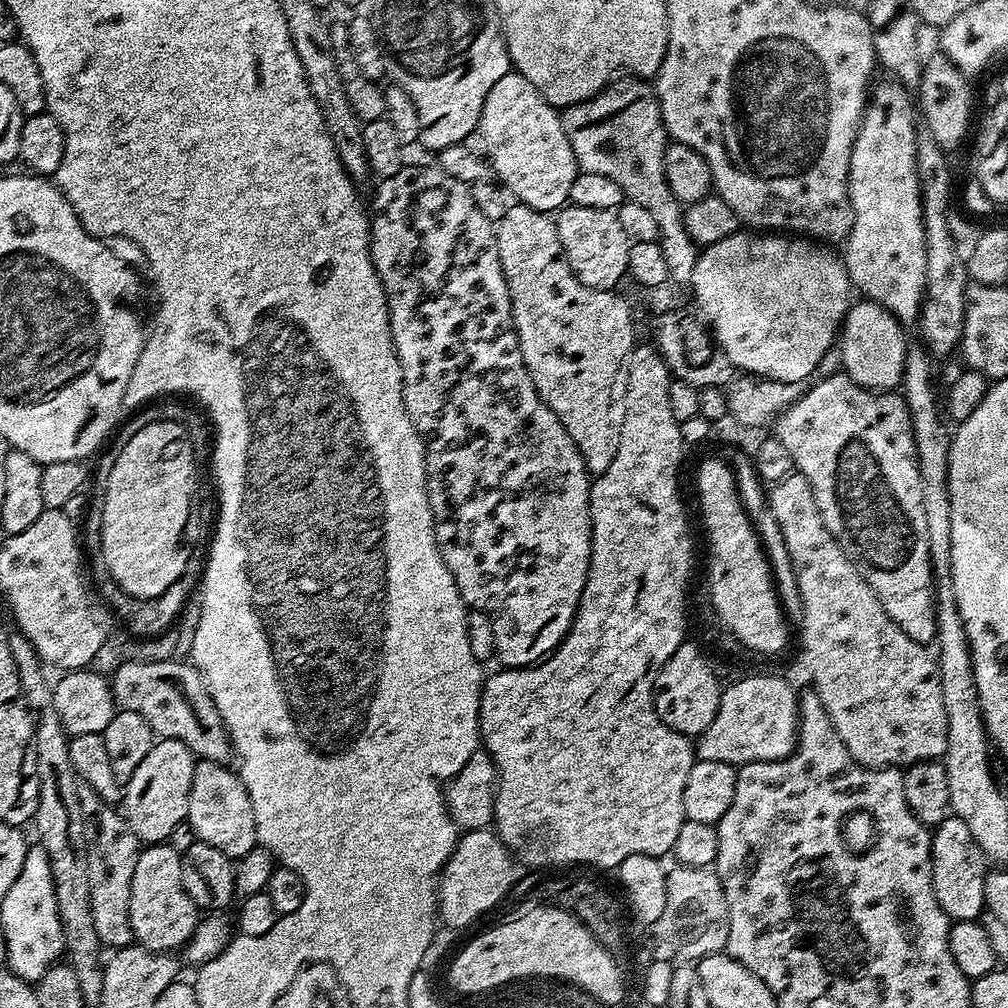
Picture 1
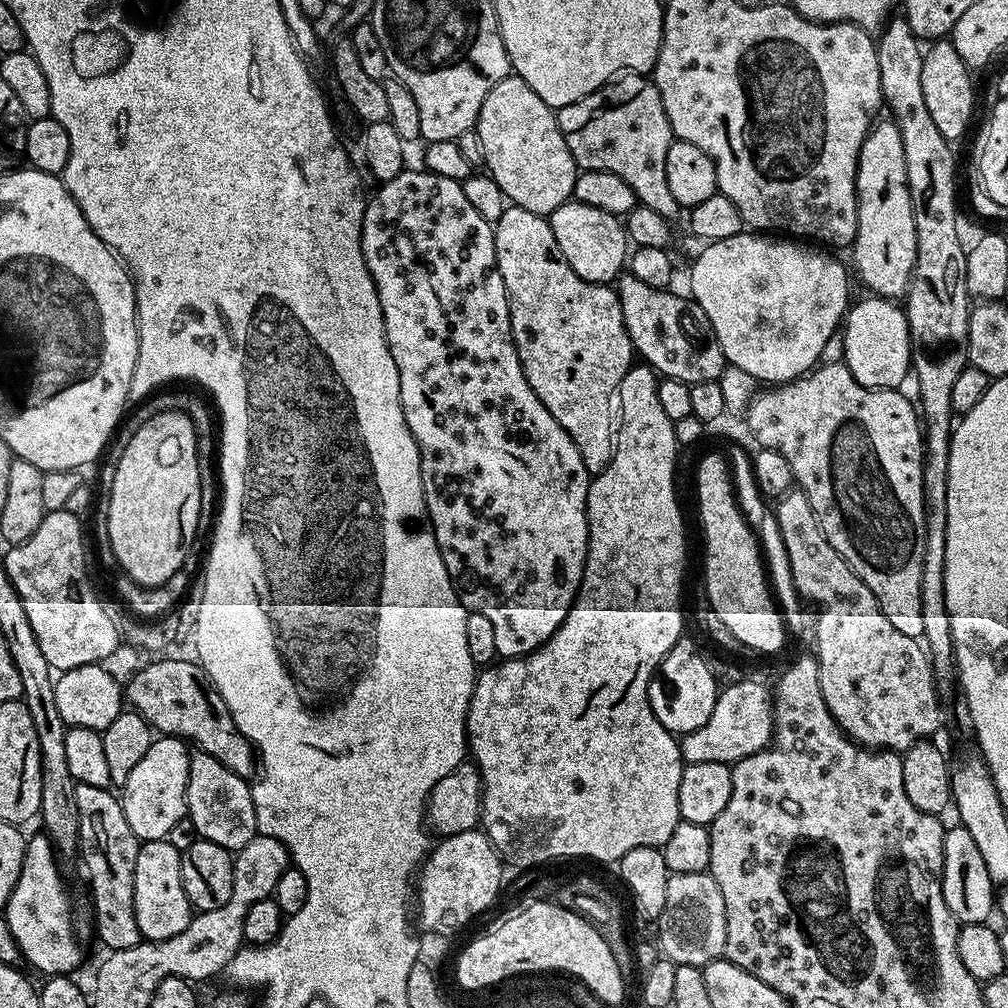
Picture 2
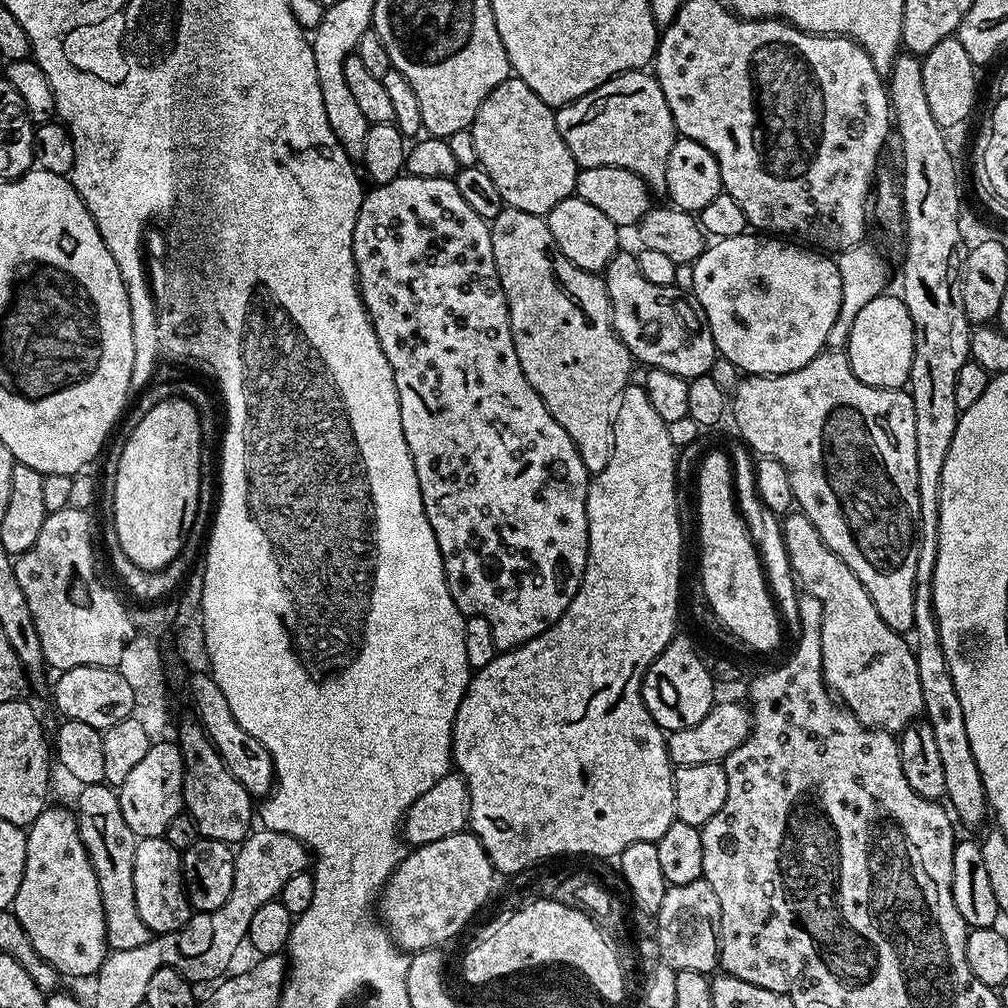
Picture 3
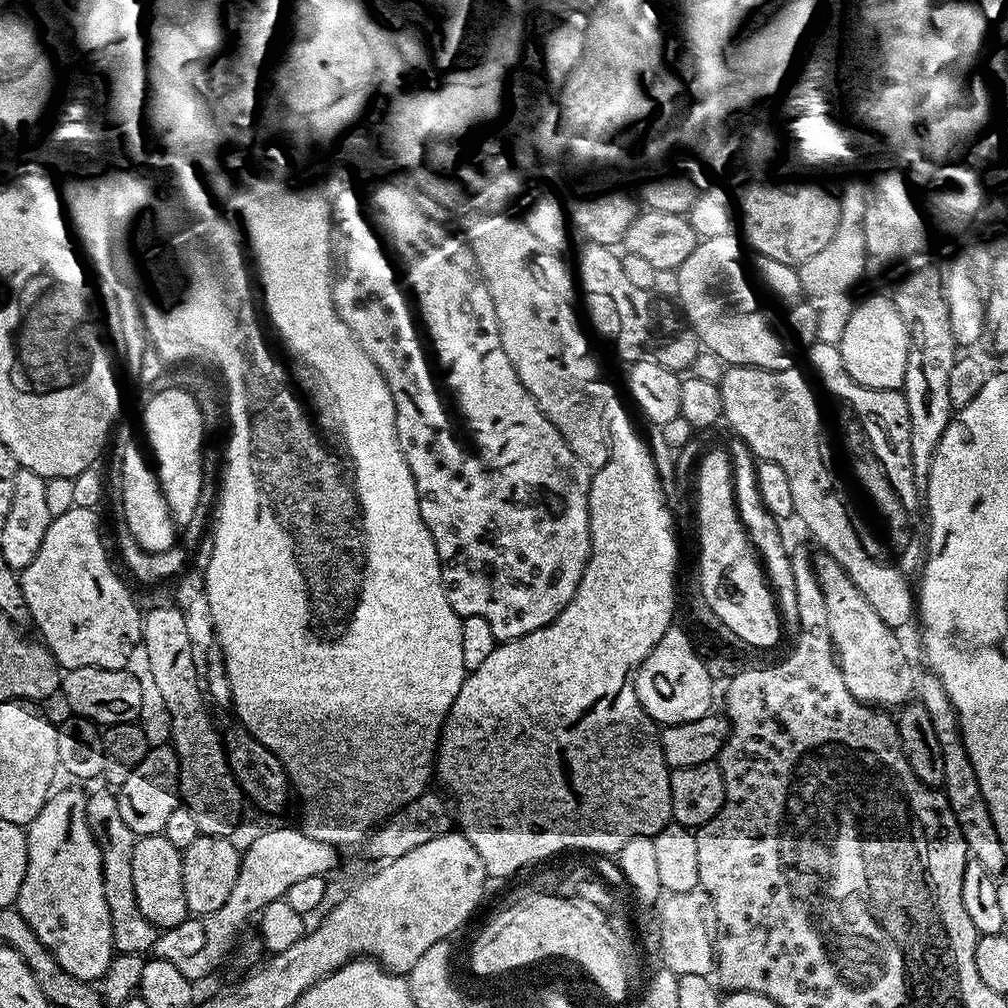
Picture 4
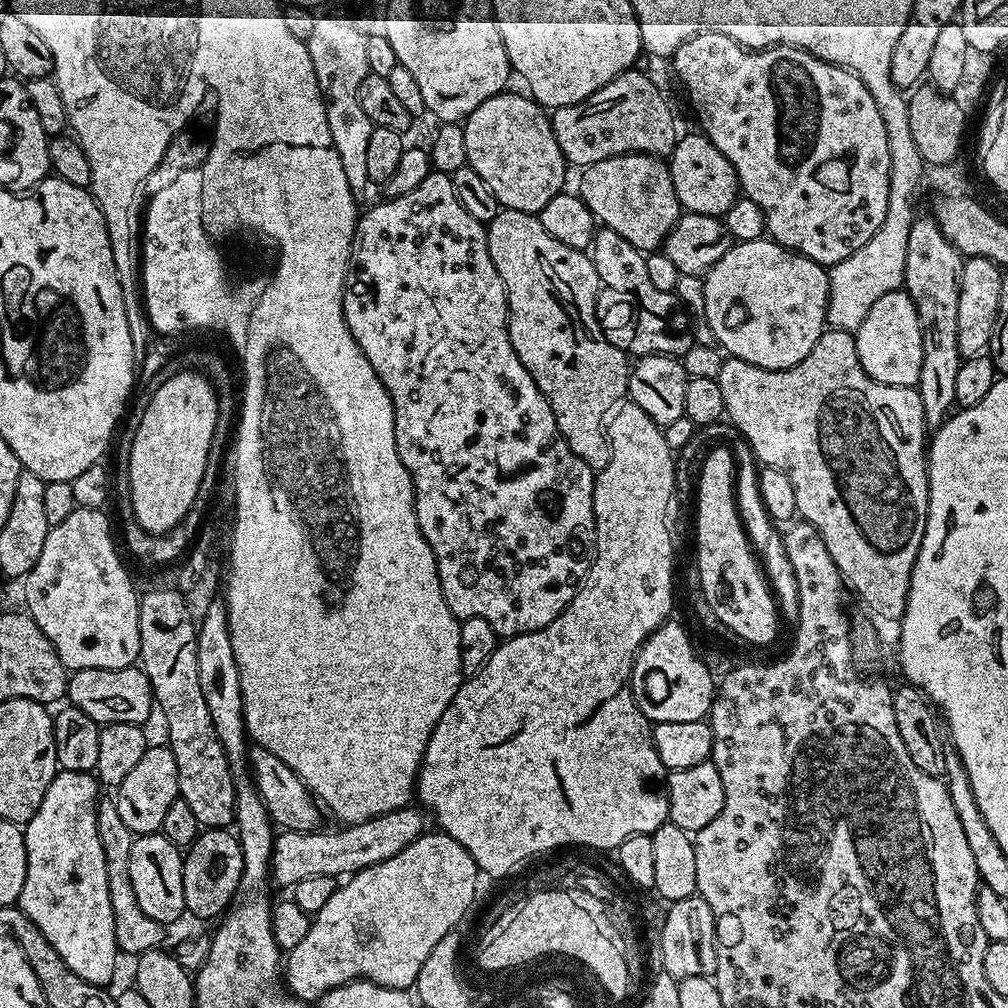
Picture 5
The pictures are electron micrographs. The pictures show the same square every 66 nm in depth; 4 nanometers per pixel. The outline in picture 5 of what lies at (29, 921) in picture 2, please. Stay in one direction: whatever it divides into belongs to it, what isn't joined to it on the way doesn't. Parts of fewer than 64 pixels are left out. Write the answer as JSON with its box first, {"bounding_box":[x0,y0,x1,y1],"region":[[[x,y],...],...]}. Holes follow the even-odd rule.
{"bounding_box":[18,771,118,986],"region":[[[57,771],[46,790],[46,798],[42,798],[42,806],[38,806],[34,818],[30,818],[30,822],[23,825],[24,845],[26,846],[26,854],[30,859],[26,862],[26,882],[20,891],[18,906],[30,918],[30,922],[34,922],[34,926],[38,926],[38,930],[42,930],[42,934],[46,934],[46,942],[50,942],[50,946],[54,946],[54,950],[58,950],[58,954],[62,954],[62,962],[66,962],[66,966],[70,966],[70,970],[74,970],[74,974],[78,974],[78,978],[86,978],[86,982],[91,984],[108,986],[112,980],[112,975],[116,972],[118,949],[114,934],[114,906],[110,906],[110,890],[106,878],[106,858],[102,854],[102,842],[98,838],[98,822],[96,821],[96,806],[101,796],[101,785],[92,772]]]}

